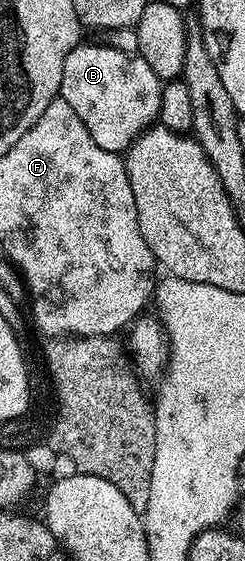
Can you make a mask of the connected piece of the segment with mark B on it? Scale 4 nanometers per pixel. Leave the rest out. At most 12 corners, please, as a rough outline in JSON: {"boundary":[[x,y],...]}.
{"boundary":[[112,45],[66,55],[58,95],[102,151],[159,118],[150,63]]}

